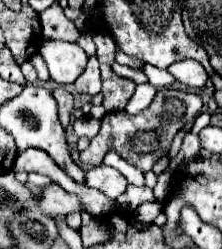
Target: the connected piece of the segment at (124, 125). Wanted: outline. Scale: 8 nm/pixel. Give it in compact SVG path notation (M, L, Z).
M161 88L155 94L155 100L151 102L151 106L135 116L131 116L127 112L105 114L101 120L99 134L89 142L89 148L79 154L81 162L97 166L97 164L101 164L107 148L115 148L115 152L123 160L127 160L129 164L135 164L137 168L147 172L153 168L153 164L161 156L167 154L173 136L181 128L191 124L195 120L195 116L201 112L201 108L203 108L203 100L199 94L187 92L187 90L175 90L175 88Z

